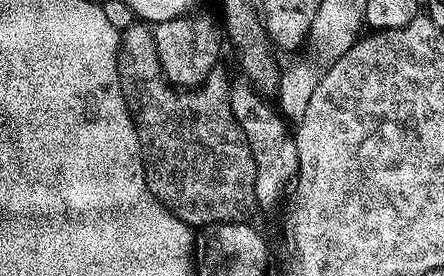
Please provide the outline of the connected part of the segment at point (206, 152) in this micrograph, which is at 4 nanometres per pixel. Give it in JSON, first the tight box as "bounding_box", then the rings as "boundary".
{"bounding_box":[118,22,258,226],"boundary":[[[140,22],[122,32],[118,70],[128,109],[132,119],[136,121],[140,153],[144,159],[144,173],[152,197],[189,226],[243,224],[251,221],[252,211],[257,211],[258,208],[256,167],[248,139],[244,137],[244,131],[238,126],[230,108],[229,77],[224,77],[220,70],[214,70],[200,87],[177,90],[169,84],[160,70],[153,29]]]}

